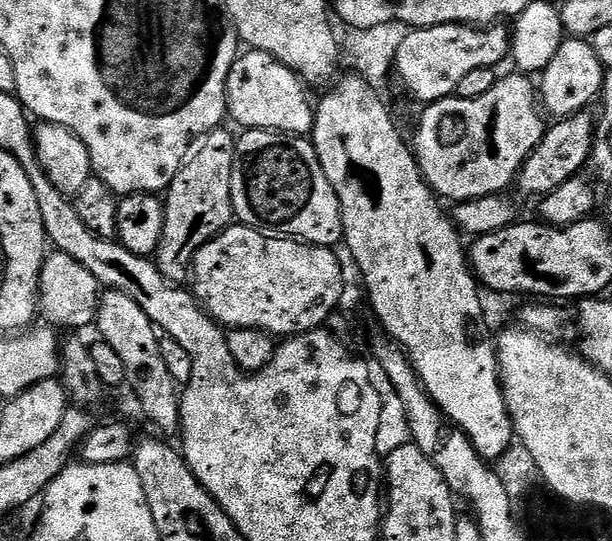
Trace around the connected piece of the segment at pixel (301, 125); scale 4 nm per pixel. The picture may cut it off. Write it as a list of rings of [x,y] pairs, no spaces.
[[[247,49],[235,60],[233,69],[229,69],[227,113],[243,129],[307,137],[315,128],[315,107],[306,90],[303,80],[281,61],[264,51]]]

